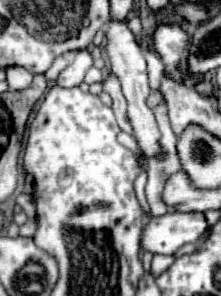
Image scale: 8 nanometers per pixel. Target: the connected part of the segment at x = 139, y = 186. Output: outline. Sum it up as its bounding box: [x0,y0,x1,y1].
[133,172,149,212]

